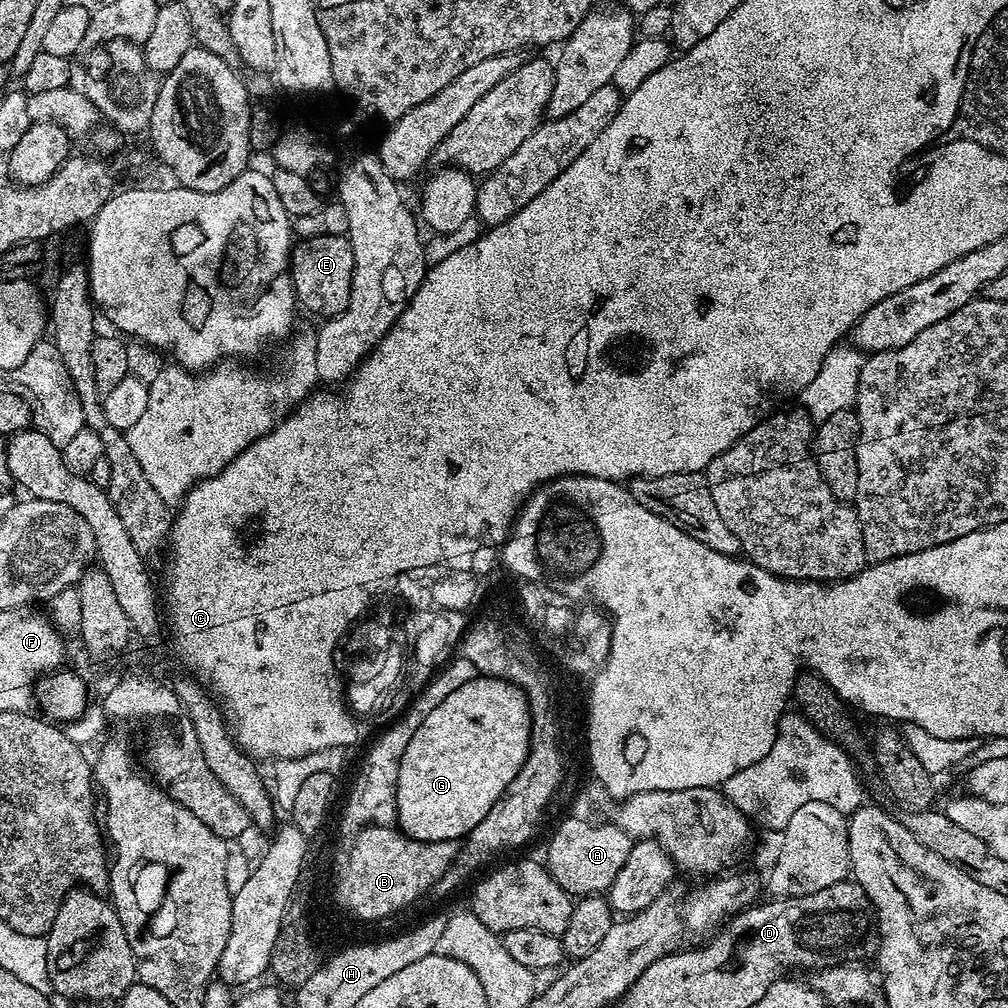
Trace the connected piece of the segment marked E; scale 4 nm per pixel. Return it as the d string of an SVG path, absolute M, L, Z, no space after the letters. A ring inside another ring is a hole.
M347 235L301 239L290 252L290 275L303 311L305 308L308 312L317 312L320 318L342 314L350 302L350 286L354 278L354 250Z

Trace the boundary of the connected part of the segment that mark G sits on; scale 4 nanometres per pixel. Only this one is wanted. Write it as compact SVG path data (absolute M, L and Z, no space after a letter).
M476 674L473 680L465 679L452 694L446 696L441 703L422 721L422 726L415 731L414 736L410 739L410 744L406 752L402 754L401 764L398 766L397 778L397 806L396 821L398 828L404 835L414 840L424 840L426 843L441 843L444 840L451 842L467 837L469 833L478 826L478 822L490 814L490 806L498 802L498 798L514 782L518 770L522 770L522 762L526 762L528 757L528 747L532 737L532 714L528 708L527 698L524 696L524 690L516 684L512 684L507 678L501 678L496 674Z

